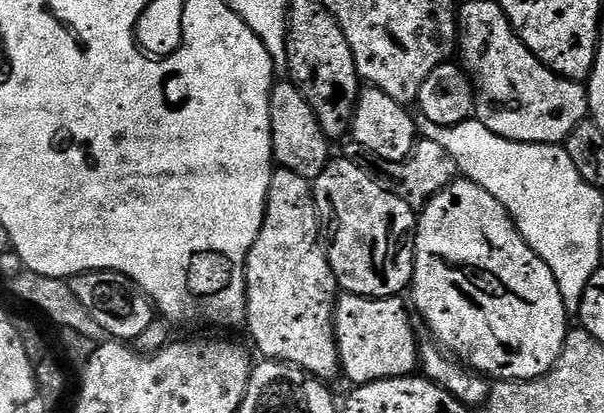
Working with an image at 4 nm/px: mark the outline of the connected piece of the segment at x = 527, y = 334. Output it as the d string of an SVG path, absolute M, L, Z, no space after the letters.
M464 177L454 179L435 198L429 200L420 212L417 233L413 241L412 291L412 310L416 314L417 311L421 314L421 319L429 326L430 333L438 339L434 340L468 370L493 381L537 379L541 375L546 375L557 364L557 359L565 347L565 338L569 336L571 330L571 324L569 324L571 315L563 305L563 297L559 297L559 285L555 285L555 276L551 274L551 269L547 269L547 265L533 252L531 245L527 245L527 241L521 236L517 226L513 224L513 218L507 213L507 209L503 209L503 205L499 205L499 201L491 197L487 189L475 185L470 179Z

